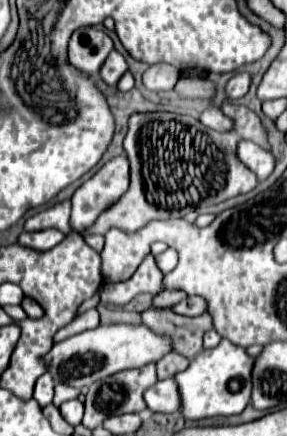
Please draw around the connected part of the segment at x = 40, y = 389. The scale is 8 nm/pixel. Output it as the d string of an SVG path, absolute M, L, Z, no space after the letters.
M43 373L43 375L37 379L33 399L35 399L41 407L45 407L45 405L51 403L51 399L53 399L53 379L51 379L49 373Z

